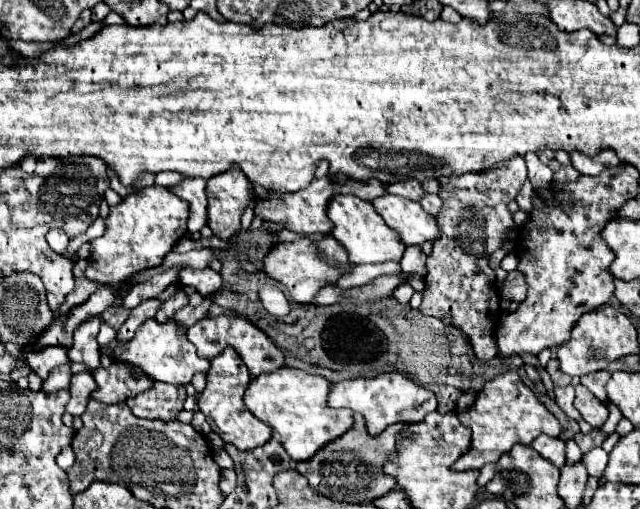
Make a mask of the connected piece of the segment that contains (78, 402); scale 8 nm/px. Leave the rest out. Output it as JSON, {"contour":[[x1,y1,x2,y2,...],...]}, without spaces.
{"contour":[[82,372,82,374,74,374,72,382,70,382,70,402,66,404,66,412,70,412,72,416,82,416,86,410,86,404,90,400,90,394,98,390,98,384,94,382,90,372]]}

